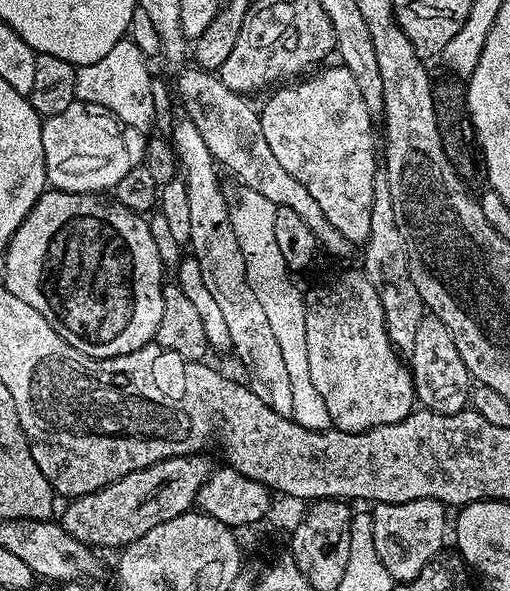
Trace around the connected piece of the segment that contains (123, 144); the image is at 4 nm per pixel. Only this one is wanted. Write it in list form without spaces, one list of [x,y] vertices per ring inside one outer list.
[[[75,101],[62,111],[62,115],[43,118],[42,151],[46,155],[46,175],[48,185],[61,193],[99,193],[115,190],[122,178],[134,167],[145,164],[145,142],[143,132],[128,126],[102,105],[89,105],[84,101]]]

